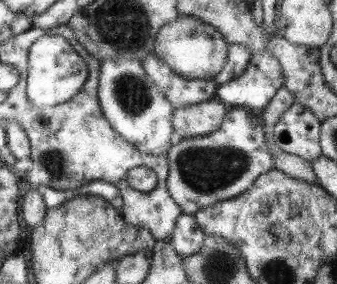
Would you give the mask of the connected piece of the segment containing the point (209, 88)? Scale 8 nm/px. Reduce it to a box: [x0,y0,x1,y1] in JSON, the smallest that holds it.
[141,53,216,108]

